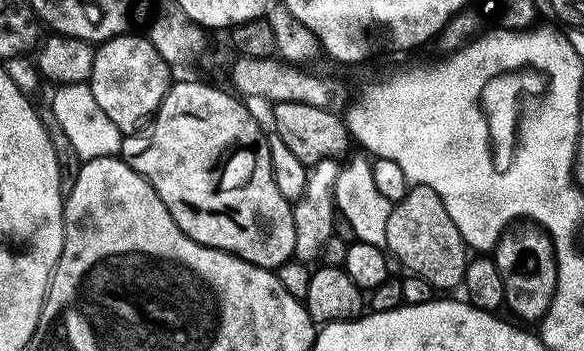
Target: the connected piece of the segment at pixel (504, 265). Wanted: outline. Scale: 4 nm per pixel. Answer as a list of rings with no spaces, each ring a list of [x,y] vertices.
[[[537,227],[515,229],[498,238],[499,246],[493,252],[497,271],[501,271],[501,283],[505,283],[505,305],[512,309],[518,320],[542,322],[555,298],[559,265],[555,261],[555,245],[550,236]]]

